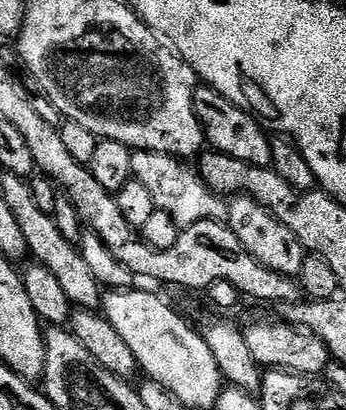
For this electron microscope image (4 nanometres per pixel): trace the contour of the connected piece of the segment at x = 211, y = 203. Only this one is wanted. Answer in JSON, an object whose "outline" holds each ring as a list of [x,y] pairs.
{"outline":[[[135,151],[131,158],[133,175],[152,193],[155,208],[172,214],[179,229],[191,228],[192,225],[205,220],[225,221],[228,216],[228,204],[223,197],[212,191],[202,181],[201,176],[189,163],[183,162],[177,156],[169,156],[163,152]]]}

